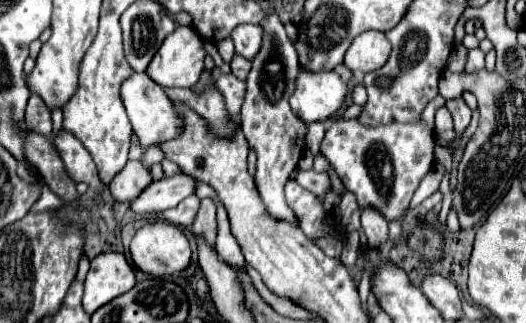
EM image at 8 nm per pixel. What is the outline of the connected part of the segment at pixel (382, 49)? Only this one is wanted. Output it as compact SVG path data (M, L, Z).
M363 32L359 34L345 54L345 66L349 70L371 72L381 68L391 52L391 44L381 32Z

